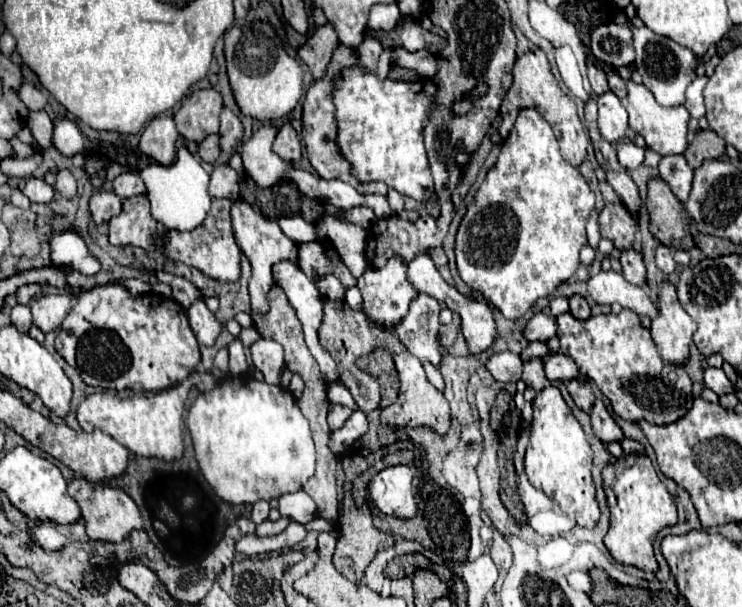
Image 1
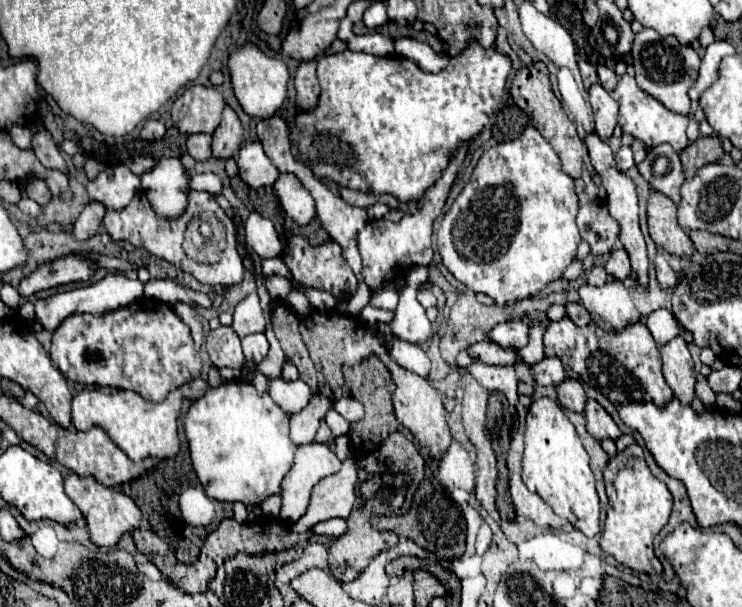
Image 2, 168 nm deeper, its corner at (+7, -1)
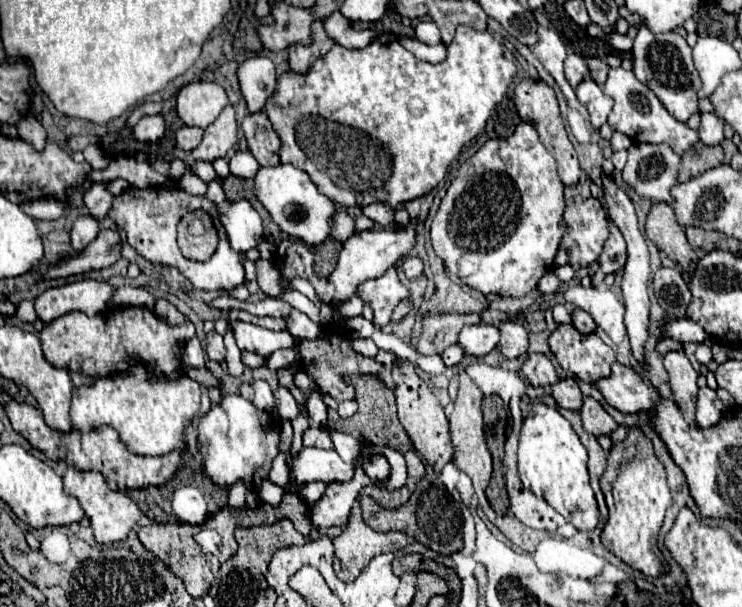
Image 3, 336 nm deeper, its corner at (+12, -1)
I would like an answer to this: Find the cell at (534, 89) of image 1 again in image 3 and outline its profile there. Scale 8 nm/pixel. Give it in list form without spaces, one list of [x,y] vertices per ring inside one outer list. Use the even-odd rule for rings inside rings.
[[[530,78],[520,80],[518,86],[514,88],[514,104],[516,104],[516,110],[518,110],[520,118],[522,118],[522,122],[528,122],[528,124],[532,124],[536,128],[542,144],[556,158],[560,180],[566,186],[574,186],[578,182],[578,178],[580,178],[578,156],[576,156],[576,150],[572,146],[572,142],[566,136],[566,130],[564,130],[564,124],[562,124],[562,118],[560,118],[560,110],[558,110],[558,102],[556,102],[554,90],[546,82],[542,82],[542,80],[530,80]]]

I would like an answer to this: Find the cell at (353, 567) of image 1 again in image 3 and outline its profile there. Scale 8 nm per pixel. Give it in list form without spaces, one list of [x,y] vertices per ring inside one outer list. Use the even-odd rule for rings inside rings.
[[[356,500],[352,504],[352,512],[350,512],[350,520],[348,526],[344,528],[344,532],[332,540],[334,542],[334,572],[342,582],[352,582],[360,576],[362,568],[376,556],[376,554],[384,554],[384,552],[396,552],[402,550],[406,546],[406,534],[402,532],[376,532],[370,526],[364,524],[362,514],[360,514],[360,502]]]

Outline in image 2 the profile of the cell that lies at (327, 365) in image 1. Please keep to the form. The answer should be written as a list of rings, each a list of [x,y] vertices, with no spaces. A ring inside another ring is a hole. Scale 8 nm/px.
[[[251,212],[245,220],[247,246],[261,258],[275,258],[283,252],[283,242],[275,232],[269,218],[263,218],[257,212]]]

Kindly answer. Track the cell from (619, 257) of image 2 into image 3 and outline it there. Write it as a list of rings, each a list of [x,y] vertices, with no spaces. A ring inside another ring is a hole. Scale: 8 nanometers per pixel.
[[[610,222],[610,238],[604,244],[598,264],[604,274],[616,274],[626,264],[626,242],[624,242],[620,230],[612,222]]]

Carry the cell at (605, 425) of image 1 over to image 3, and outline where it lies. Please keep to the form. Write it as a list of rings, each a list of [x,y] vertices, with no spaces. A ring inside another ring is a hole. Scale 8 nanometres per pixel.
[[[584,396],[584,406],[580,408],[580,416],[582,416],[584,430],[594,434],[596,438],[610,434],[612,430],[618,428],[618,424],[612,420],[612,416],[592,396]]]

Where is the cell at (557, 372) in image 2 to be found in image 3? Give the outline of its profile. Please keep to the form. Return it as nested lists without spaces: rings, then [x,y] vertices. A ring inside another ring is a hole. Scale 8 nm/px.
[[[530,354],[522,366],[522,374],[532,386],[552,386],[558,382],[558,374],[544,354]]]

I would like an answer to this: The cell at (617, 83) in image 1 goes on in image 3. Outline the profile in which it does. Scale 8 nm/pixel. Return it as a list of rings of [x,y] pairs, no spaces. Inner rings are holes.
[[[590,58],[588,60],[588,68],[590,68],[590,74],[592,74],[592,80],[598,84],[598,86],[604,86],[606,78],[608,78],[608,64],[602,62],[600,58]]]

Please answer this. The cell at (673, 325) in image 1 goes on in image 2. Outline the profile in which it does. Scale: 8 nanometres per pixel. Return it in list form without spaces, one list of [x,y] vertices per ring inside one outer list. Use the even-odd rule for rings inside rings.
[[[677,336],[665,346],[659,348],[661,352],[661,362],[663,362],[663,374],[667,384],[671,386],[675,398],[683,404],[689,406],[691,400],[695,398],[695,368],[691,354],[687,350],[687,342]]]

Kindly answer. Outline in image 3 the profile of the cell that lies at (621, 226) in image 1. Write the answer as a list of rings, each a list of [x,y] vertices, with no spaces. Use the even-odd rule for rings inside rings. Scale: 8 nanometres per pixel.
[[[588,198],[568,206],[564,210],[564,222],[568,234],[560,246],[570,254],[570,266],[580,270],[596,262],[608,240],[608,214],[600,200]]]

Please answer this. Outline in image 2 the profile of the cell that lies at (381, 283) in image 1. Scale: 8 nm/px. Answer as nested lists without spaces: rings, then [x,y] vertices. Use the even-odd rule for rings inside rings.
[[[385,288],[381,294],[375,294],[373,298],[371,298],[371,304],[373,306],[377,306],[377,308],[385,308],[385,310],[395,310],[397,308],[397,294],[393,292],[393,290],[389,290],[389,288]]]

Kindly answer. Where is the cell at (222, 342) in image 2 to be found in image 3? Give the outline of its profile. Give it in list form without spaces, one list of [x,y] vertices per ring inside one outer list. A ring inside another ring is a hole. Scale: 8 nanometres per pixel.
[[[216,330],[206,334],[206,354],[214,362],[222,362],[226,358],[226,346],[222,342],[222,336]]]

